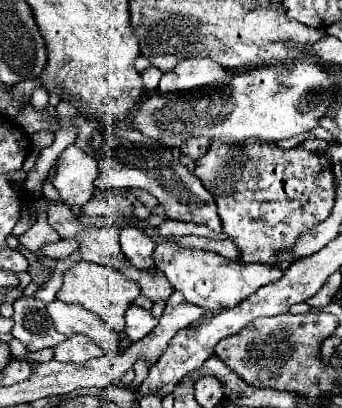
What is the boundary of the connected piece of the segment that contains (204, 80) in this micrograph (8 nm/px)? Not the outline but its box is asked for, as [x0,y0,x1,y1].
[158,58,228,92]

